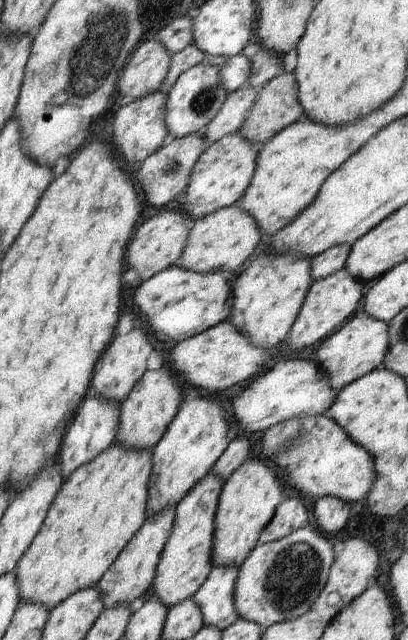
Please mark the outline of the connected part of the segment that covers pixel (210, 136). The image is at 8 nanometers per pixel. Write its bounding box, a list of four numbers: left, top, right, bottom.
[202,87,257,147]

